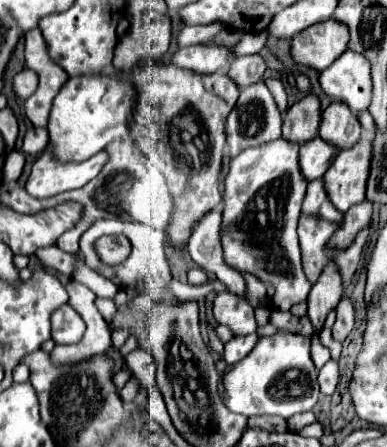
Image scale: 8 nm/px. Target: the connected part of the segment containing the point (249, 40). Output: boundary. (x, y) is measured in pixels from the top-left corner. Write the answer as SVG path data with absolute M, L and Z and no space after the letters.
M260 31L260 43L256 43L256 35L252 35L252 33L246 33L244 37L242 37L242 41L234 47L234 55L238 57L238 55L252 55L252 53L258 53L264 45L266 45L266 39L268 39L268 33L266 31Z

